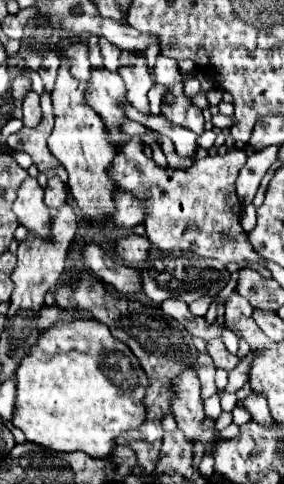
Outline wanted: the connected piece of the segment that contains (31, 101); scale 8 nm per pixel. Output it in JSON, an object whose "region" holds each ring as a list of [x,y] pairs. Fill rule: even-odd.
{"region":[[[32,91],[32,95],[26,95],[26,99],[24,99],[22,121],[24,121],[26,127],[34,127],[34,125],[40,123],[40,119],[42,119],[42,115],[40,115],[40,95]]]}

